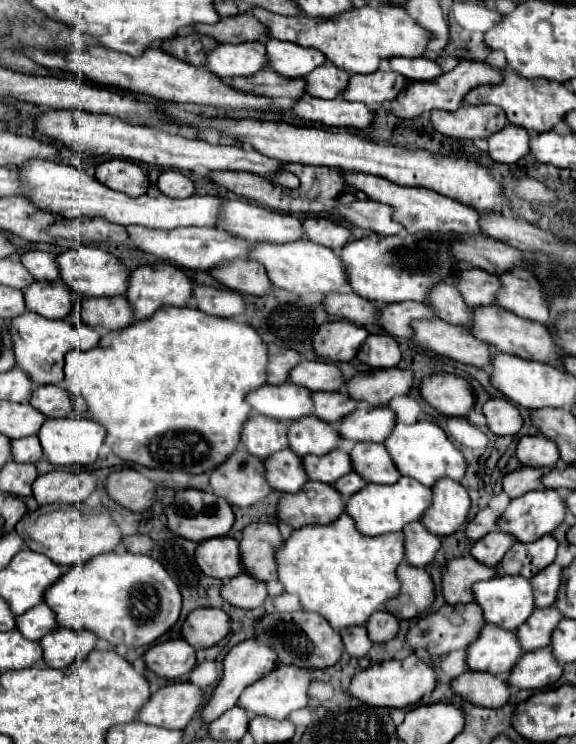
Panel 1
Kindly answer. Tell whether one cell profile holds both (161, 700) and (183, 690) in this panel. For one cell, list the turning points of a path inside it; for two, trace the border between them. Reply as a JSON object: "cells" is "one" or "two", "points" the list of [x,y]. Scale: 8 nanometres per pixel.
{"cells":"one","points":[[172,696]]}

